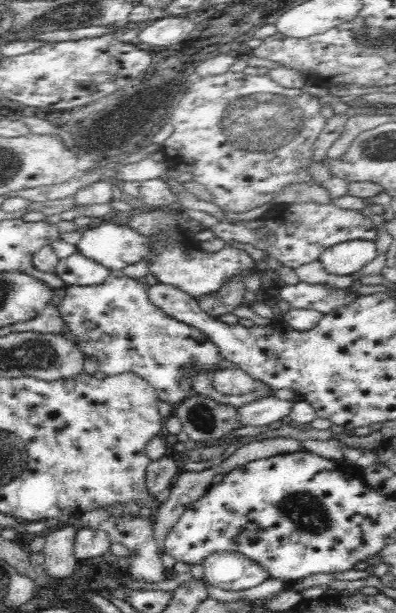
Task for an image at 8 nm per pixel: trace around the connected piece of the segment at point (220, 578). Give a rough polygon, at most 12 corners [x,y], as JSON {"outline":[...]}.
{"outline":[[235,552],[210,555],[203,581],[223,590],[253,588],[270,577]]}

